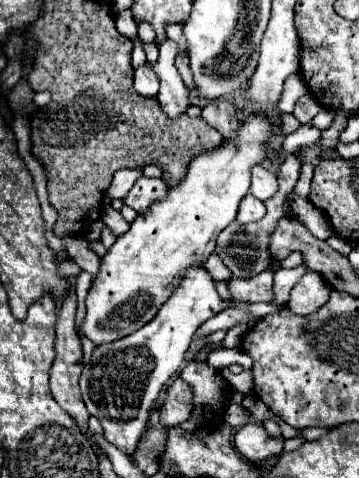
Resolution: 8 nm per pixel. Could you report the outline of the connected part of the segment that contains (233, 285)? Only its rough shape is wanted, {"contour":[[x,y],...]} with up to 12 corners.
{"contour":[[273,271],[227,281],[231,301],[273,303]]}

